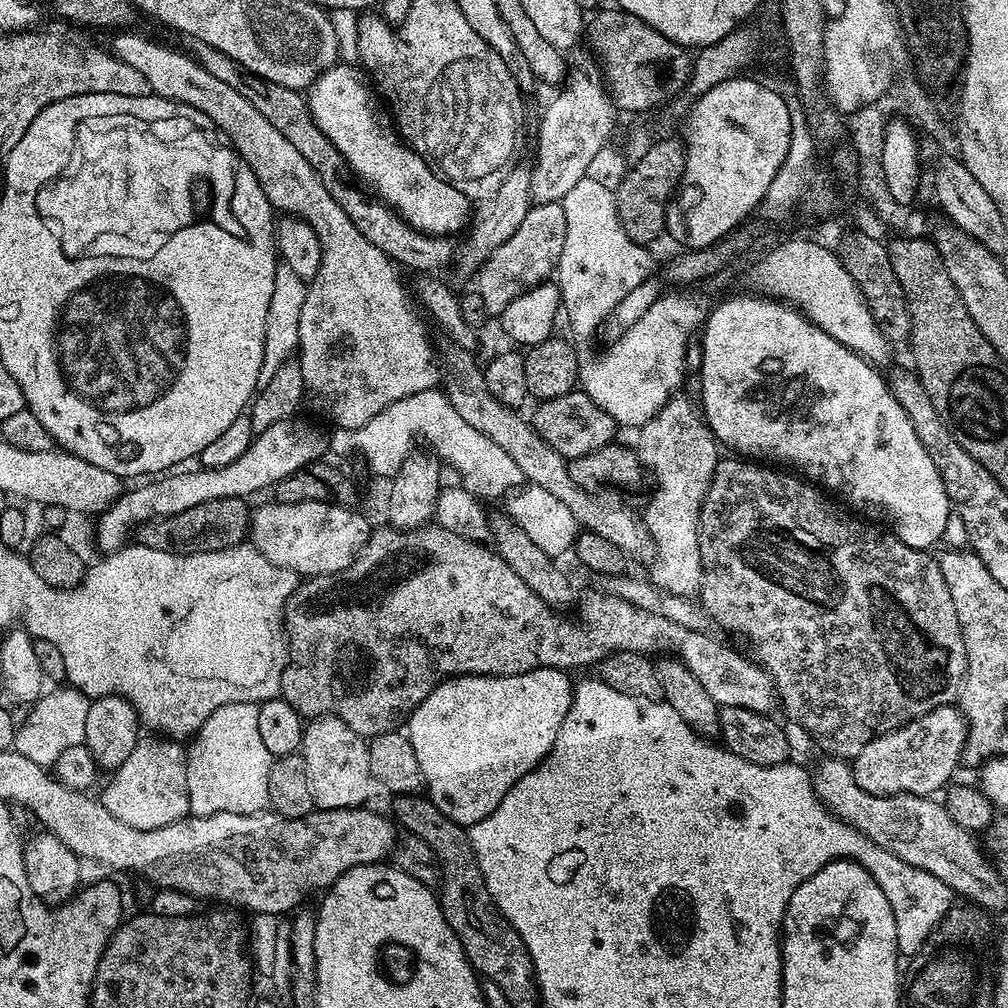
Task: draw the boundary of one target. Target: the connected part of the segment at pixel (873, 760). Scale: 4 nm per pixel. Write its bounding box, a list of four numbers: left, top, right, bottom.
[851,707,967,797]

